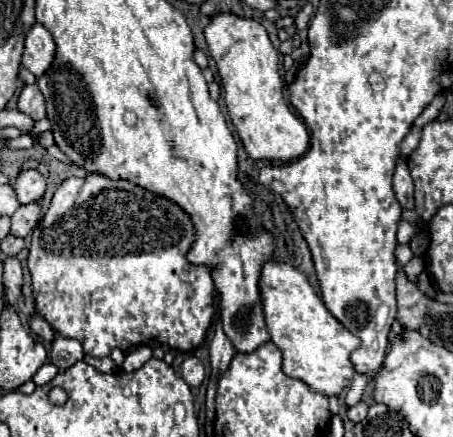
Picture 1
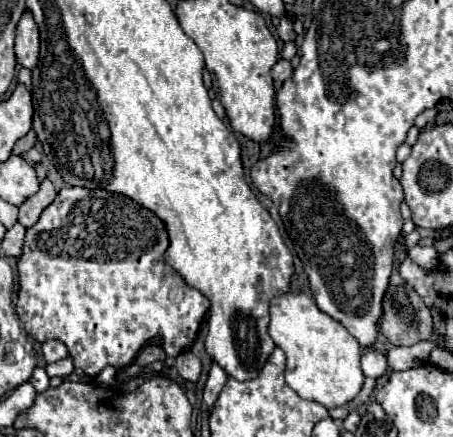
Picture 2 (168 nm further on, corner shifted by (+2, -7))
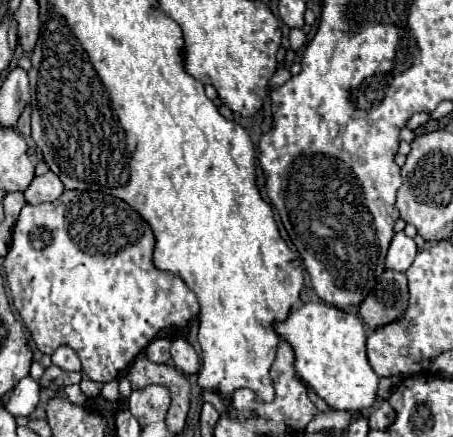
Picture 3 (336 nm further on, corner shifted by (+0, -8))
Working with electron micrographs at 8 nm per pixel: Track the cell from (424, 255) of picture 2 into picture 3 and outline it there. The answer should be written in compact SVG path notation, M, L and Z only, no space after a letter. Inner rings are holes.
M397 232L389 244L385 266L395 272L405 272L411 266L415 254L417 254L417 246L413 238L405 236L405 232Z

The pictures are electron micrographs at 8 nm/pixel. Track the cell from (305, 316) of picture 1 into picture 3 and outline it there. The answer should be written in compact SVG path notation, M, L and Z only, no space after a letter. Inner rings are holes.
M309 302L299 310L293 310L285 322L277 322L275 330L293 346L297 376L309 384L329 408L365 410L373 406L379 376L369 366L365 354L365 330L357 314L325 302Z

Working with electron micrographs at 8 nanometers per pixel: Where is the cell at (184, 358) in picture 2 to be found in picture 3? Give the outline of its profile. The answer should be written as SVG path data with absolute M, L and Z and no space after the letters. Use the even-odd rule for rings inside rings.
M177 338L171 342L171 358L175 368L183 374L197 374L201 368L195 348L185 338Z

